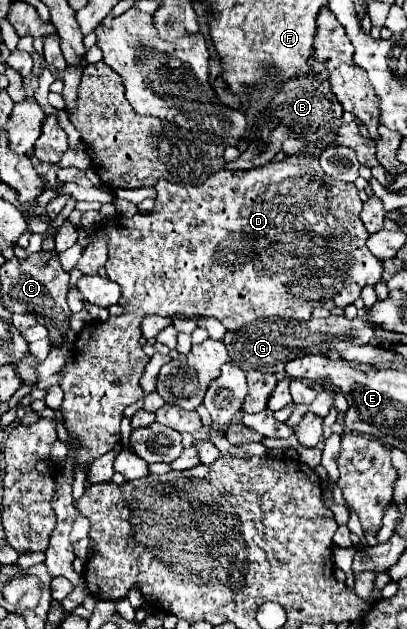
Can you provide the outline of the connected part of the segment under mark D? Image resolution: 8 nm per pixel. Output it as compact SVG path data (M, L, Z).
M308 153L306 155L292 155L284 161L272 161L270 165L266 167L258 167L258 169L248 169L248 171L218 171L216 175L212 175L210 179L206 179L202 185L180 185L180 183L170 183L166 179L158 179L158 183L154 185L158 197L156 197L156 205L154 205L154 211L146 213L146 215L140 215L136 213L134 217L116 217L112 219L108 225L102 227L102 231L106 233L108 237L108 261L106 261L106 277L112 279L114 283L120 285L120 291L122 291L122 297L120 297L120 305L124 307L124 313L120 317L108 317L104 323L90 323L86 325L78 337L76 337L76 343L74 343L74 363L66 365L64 367L64 377L62 377L62 391L64 391L64 401L62 401L62 415L64 415L64 427L66 427L66 433L70 437L70 451L68 455L56 463L56 473L58 473L58 491L54 493L54 499L50 501L52 507L54 507L54 513L58 517L56 521L56 527L50 535L50 545L46 549L46 567L50 571L52 577L66 577L72 585L80 585L82 583L82 577L72 569L72 561L74 561L74 543L82 537L88 537L88 531L90 531L90 523L84 515L80 515L80 511L72 505L74 497L72 497L72 481L74 481L74 467L76 465L82 465L82 467L90 467L94 459L98 459L100 455L108 453L114 449L114 445L118 443L120 439L120 419L122 419L122 413L128 405L136 403L140 397L142 397L142 389L138 385L138 379L142 377L144 373L144 367L146 363L150 361L150 357L142 351L142 345L138 345L138 339L142 337L142 331L140 331L140 323L142 323L142 317L146 313L158 313L162 317L174 317L174 315L186 315L186 317L204 317L204 315L210 315L210 317L216 317L218 321L224 323L224 327L228 331L236 331L240 329L244 323L248 321L254 321L254 319L262 319L262 317L294 317L298 321L308 321L310 319L310 313L314 307L326 307L326 309L332 309L332 307L346 307L346 305L352 305L358 297L360 297L360 291L362 287L366 285L376 285L382 277L382 263L370 253L370 249L366 247L366 239L368 239L368 231L360 219L360 211L362 211L362 201L358 197L358 189L354 187L354 183L344 183L344 181L338 181L338 179L332 179L328 177L320 163L316 159L312 159Z

